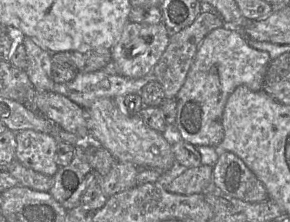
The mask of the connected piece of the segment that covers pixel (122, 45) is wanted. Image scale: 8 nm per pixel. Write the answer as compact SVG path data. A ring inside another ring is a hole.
M129 21L111 48L118 74L139 79L152 73L169 43L170 31L163 22L144 24Z

